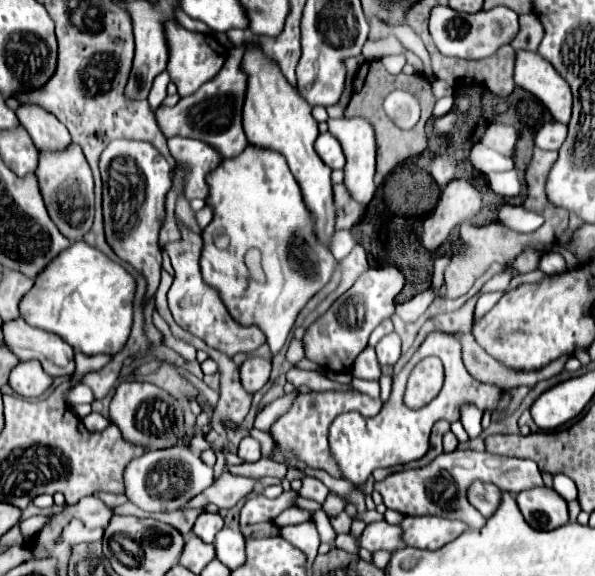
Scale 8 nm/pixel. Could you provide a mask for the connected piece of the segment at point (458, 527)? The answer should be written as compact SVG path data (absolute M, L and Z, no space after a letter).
M420 515L420 517L406 517L402 521L404 541L408 547L418 549L438 549L458 537L468 527L462 521L448 521L434 515Z

